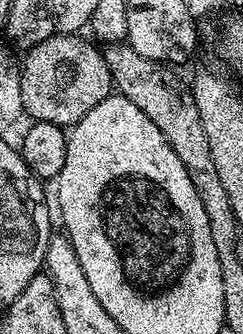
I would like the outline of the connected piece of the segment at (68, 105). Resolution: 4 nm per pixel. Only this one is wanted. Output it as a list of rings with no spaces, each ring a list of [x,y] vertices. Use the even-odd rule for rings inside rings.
[[[80,34],[55,36],[38,46],[27,49],[25,56],[28,57],[25,60],[23,58],[20,69],[21,96],[23,111],[28,116],[32,115],[33,121],[41,120],[51,124],[71,126],[82,118],[86,118],[86,114],[90,114],[90,110],[94,110],[94,106],[98,106],[98,102],[113,95],[114,81],[104,60],[103,51],[99,47],[96,49],[97,45],[91,39],[83,40],[82,37],[83,35]]]

